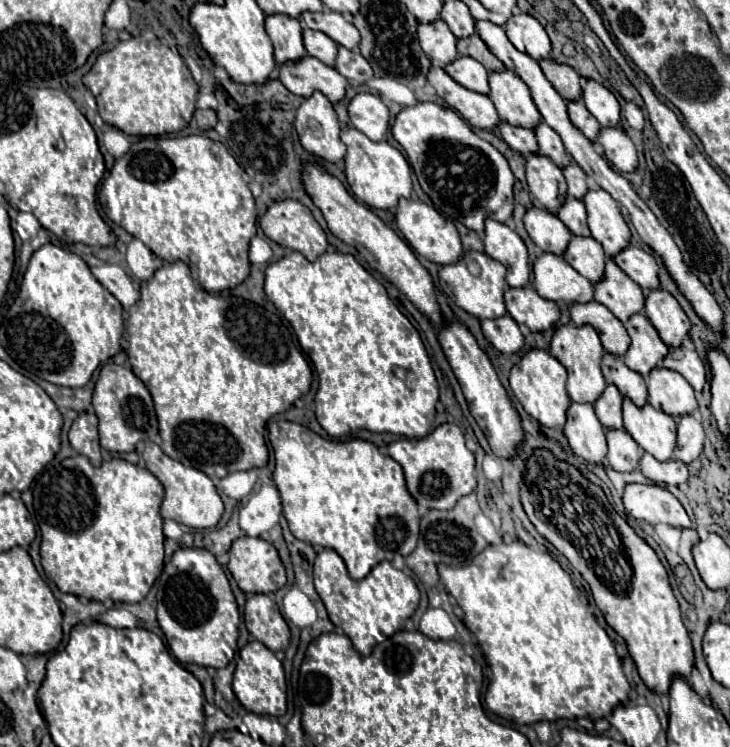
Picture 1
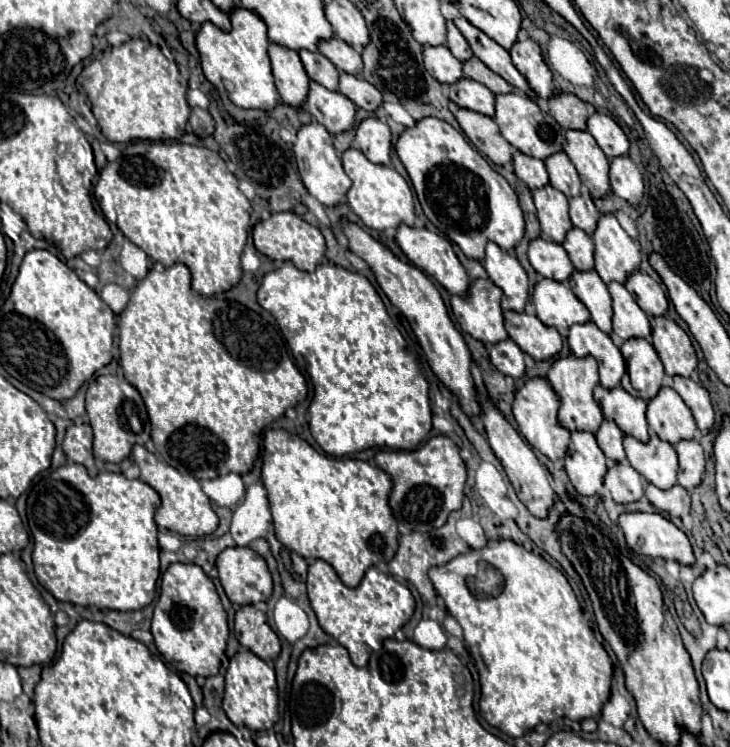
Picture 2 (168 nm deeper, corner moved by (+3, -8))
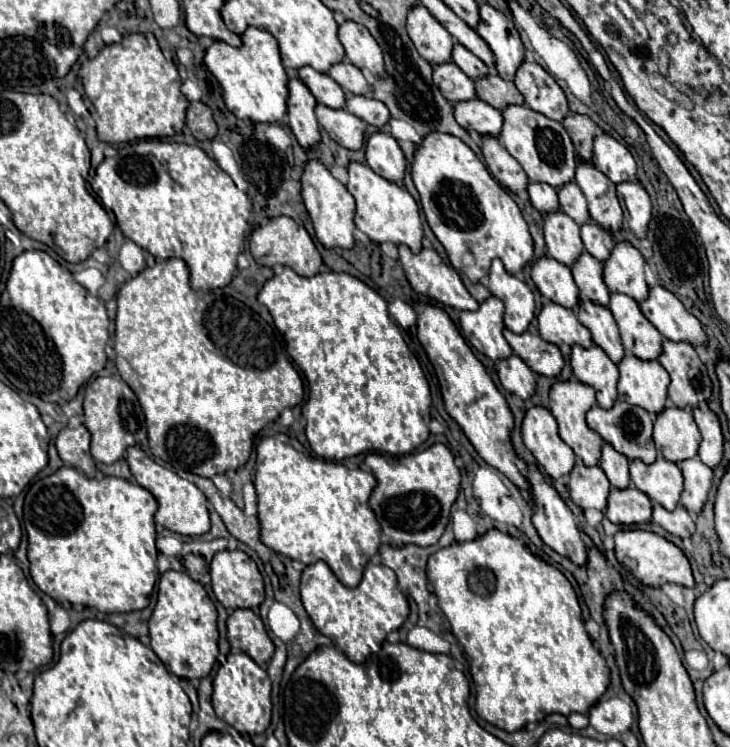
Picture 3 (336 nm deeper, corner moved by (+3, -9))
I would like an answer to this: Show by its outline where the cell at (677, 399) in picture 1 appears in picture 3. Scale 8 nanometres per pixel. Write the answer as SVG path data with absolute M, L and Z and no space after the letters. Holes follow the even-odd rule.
M667 407L655 419L653 441L663 459L681 463L697 455L701 433L689 411Z

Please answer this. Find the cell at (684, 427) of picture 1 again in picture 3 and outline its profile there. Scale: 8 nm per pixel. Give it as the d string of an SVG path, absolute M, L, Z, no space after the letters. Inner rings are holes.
M699 457L679 463L679 469L685 477L685 489L681 493L681 507L697 517L707 501L709 489L713 485L713 471L701 463Z

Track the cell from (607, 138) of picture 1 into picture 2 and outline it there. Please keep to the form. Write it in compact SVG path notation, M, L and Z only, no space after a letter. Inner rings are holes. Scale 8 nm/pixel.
M617 156L617 160L609 162L611 162L609 180L613 192L631 202L633 206L639 206L643 196L643 176L635 162L629 156Z

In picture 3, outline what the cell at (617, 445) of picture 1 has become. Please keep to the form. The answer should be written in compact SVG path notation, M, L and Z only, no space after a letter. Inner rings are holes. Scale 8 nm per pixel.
M635 487L611 489L605 517L617 525L641 525L651 521L651 501Z

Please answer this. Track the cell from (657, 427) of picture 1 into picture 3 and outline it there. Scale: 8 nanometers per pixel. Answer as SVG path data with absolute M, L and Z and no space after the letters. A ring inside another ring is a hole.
M661 455L653 465L645 465L641 461L631 461L631 483L635 489L645 493L651 501L661 505L663 509L673 511L679 505L679 495L683 489L681 469L665 461Z

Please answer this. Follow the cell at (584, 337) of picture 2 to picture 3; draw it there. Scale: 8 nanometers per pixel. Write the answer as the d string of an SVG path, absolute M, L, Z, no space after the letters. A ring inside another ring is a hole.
M575 345L571 351L571 367L577 381L595 389L597 405L601 405L603 409L611 409L617 401L619 369L605 355L605 351L597 345L593 345L591 349Z

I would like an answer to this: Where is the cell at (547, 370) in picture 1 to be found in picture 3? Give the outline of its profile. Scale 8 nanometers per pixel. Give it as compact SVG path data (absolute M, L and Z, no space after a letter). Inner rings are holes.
M531 407L523 421L523 443L533 453L537 465L551 477L559 479L569 475L575 465L573 449L561 441L555 417L549 409Z

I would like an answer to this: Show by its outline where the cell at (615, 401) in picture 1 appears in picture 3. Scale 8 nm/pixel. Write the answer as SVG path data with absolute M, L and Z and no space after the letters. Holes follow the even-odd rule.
M603 445L603 453L601 453L601 463L599 467L605 471L609 483L617 489L627 489L631 485L629 479L629 461L617 453L611 445Z

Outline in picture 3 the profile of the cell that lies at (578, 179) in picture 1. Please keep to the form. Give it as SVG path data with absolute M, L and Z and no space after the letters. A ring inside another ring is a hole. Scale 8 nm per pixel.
M587 223L581 227L581 239L585 243L585 251L589 255L593 255L599 263L605 263L609 259L609 249L607 249L607 237L603 233L603 229L595 223Z

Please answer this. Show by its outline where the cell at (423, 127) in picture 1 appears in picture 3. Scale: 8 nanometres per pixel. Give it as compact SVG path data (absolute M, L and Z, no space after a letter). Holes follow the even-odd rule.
M429 133L417 147L411 177L431 231L445 247L451 265L465 273L471 283L481 281L489 273L495 257L503 261L505 271L511 275L523 271L533 259L533 239L519 207L461 139L447 133ZM467 251L475 257L473 265L463 263Z

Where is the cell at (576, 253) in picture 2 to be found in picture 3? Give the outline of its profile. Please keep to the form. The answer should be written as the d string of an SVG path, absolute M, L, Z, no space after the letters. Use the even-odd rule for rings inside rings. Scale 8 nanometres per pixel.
M587 251L573 265L573 279L581 291L581 299L593 301L595 305L609 305L609 289L603 283L603 265L593 259Z

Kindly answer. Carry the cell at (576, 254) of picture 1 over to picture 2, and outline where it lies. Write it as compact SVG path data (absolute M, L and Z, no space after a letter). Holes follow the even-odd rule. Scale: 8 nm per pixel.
M585 270L569 276L569 286L575 292L575 296L589 308L591 320L607 334L611 334L611 296L607 290L607 284L597 276L595 270Z

